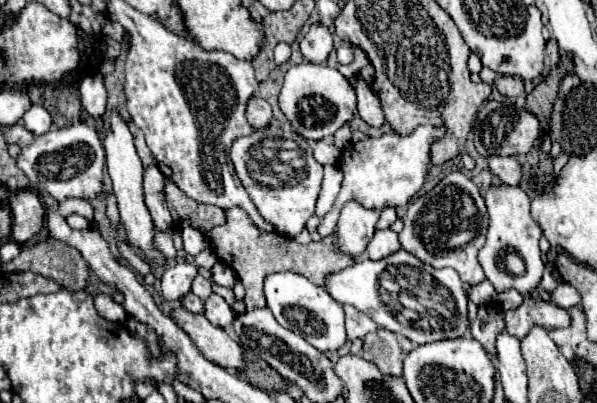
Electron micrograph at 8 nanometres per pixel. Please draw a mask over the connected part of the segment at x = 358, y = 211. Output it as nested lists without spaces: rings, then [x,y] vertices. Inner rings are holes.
[[[350,200],[342,208],[338,226],[334,230],[334,234],[338,236],[340,250],[360,258],[368,246],[368,240],[374,236],[378,218],[380,218],[378,210],[364,208],[356,200]]]

